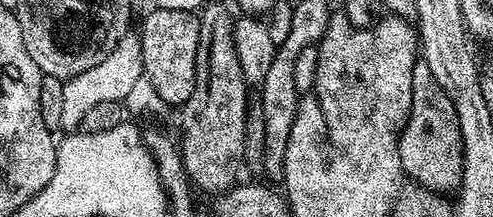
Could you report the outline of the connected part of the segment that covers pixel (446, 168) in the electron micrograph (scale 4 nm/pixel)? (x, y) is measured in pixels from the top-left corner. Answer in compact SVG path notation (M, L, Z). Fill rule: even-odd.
M417 62L412 69L412 103L410 115L400 128L398 152L403 172L422 187L431 187L439 193L450 193L461 184L462 134L452 101L436 85L432 69L424 62Z

